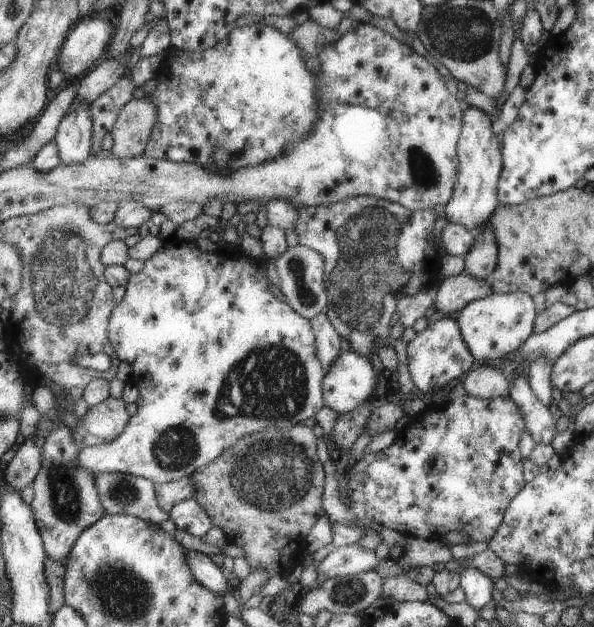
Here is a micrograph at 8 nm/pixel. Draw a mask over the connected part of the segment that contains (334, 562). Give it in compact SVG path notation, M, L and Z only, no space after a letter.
M352 544L345 547L332 547L329 555L318 563L317 569L328 578L335 578L365 573L374 570L375 565L379 565L375 551Z

